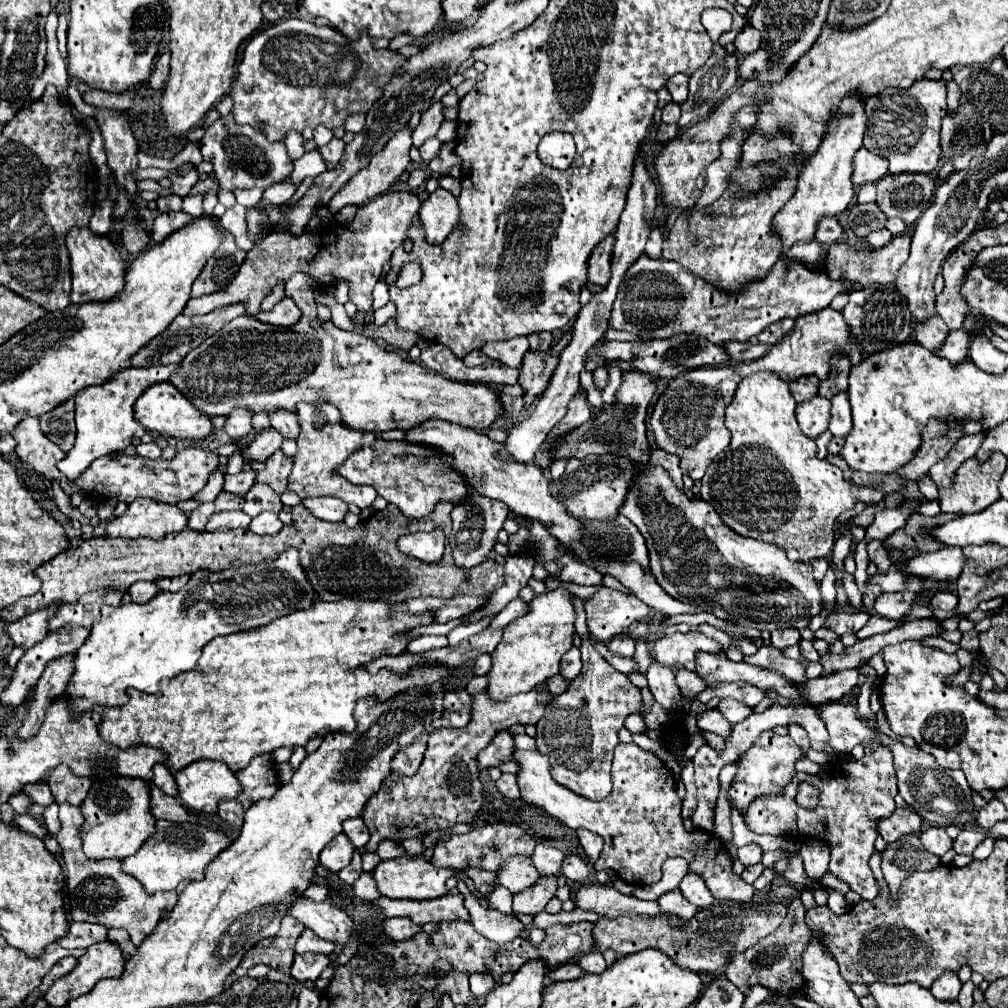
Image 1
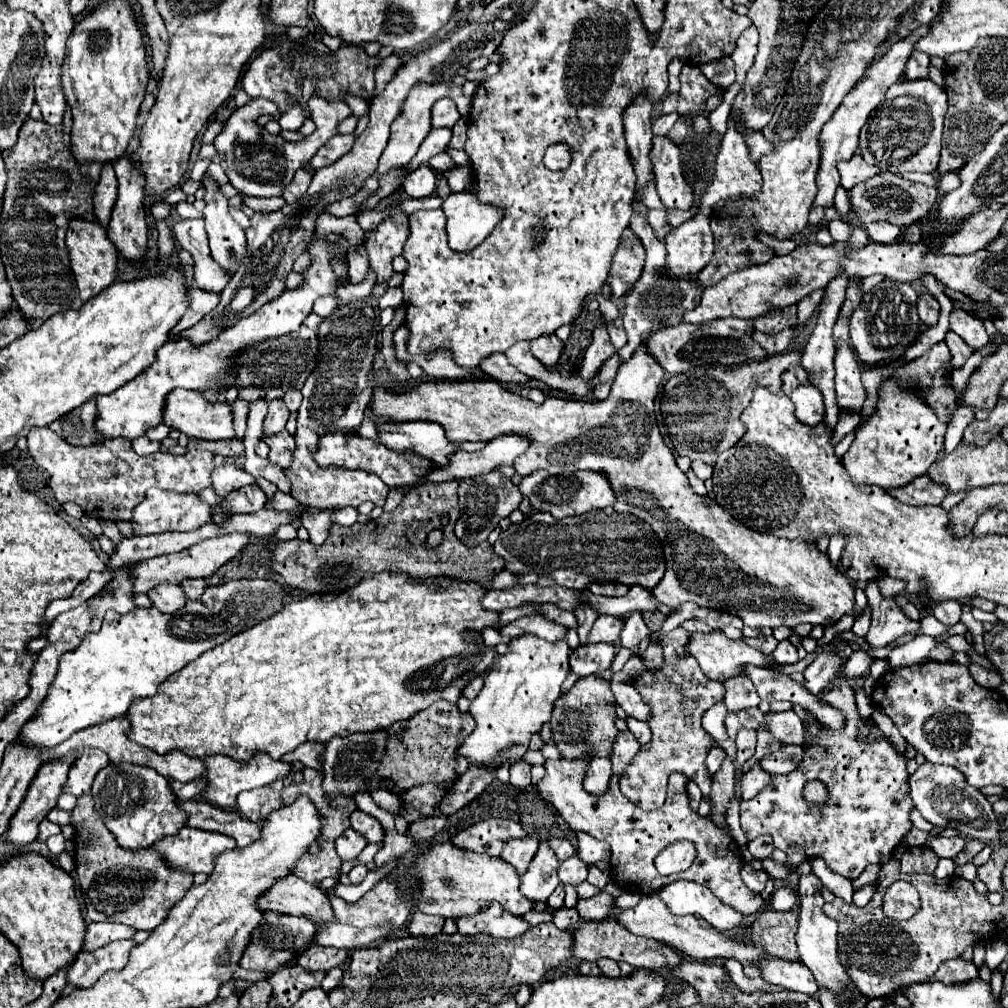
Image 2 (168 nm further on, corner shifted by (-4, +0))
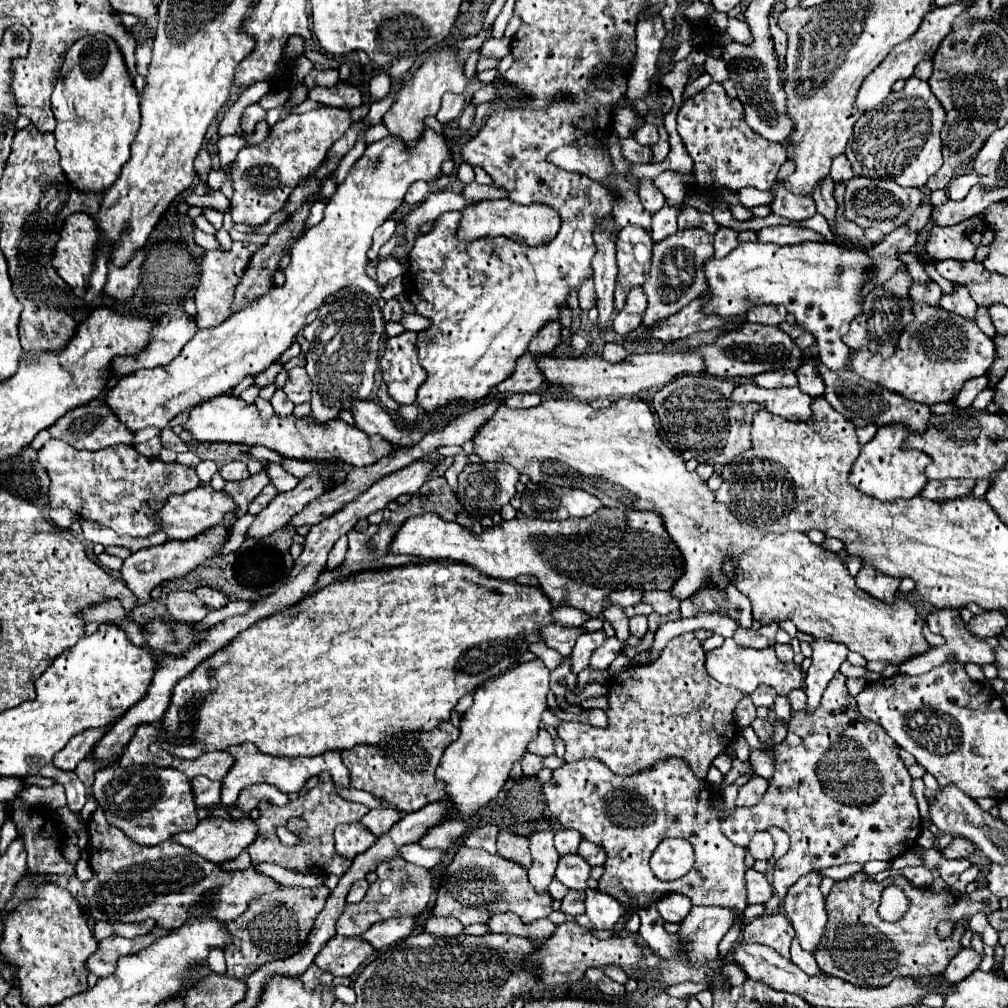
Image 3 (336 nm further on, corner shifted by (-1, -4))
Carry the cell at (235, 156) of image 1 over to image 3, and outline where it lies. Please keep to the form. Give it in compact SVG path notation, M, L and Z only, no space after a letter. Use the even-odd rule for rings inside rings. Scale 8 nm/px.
M321 108L307 114L293 114L271 128L269 140L259 146L243 148L231 168L235 188L231 198L233 222L253 228L267 224L267 220L285 206L299 180L313 174L325 162L329 148L345 134L349 124L349 110L343 108Z

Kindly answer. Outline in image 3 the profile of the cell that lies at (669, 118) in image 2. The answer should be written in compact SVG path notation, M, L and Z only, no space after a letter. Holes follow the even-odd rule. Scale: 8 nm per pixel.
M645 122L641 128L637 128L637 130L633 132L633 138L635 138L639 144L653 144L653 142L657 142L657 126Z

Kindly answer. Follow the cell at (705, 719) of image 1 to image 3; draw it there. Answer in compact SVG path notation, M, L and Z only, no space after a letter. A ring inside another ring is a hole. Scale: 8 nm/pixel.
M751 750L751 758L749 762L753 764L755 774L759 774L761 778L769 780L773 774L773 754L771 752L759 752L759 750Z

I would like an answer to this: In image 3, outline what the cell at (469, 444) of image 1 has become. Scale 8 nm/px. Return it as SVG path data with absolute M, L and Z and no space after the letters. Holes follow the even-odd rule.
M353 400L353 410L355 426L367 434L379 434L387 442L397 444L397 446L413 446L421 440L421 432L415 428L401 428L395 424L395 420L383 410L379 404L373 400Z

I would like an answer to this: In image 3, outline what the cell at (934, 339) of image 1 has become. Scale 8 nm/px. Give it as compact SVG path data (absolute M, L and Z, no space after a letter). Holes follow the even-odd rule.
M933 280L913 282L909 294L911 294L913 302L925 302L925 304L931 304L931 306L937 306L939 300L941 300L941 296L943 296L939 284L933 282Z

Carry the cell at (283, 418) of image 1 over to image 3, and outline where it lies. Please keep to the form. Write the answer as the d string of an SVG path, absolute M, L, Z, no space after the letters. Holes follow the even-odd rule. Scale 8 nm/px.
M299 366L289 370L289 378L287 378L285 386L283 386L283 392L295 404L309 402L309 398L311 398L311 382L309 382L307 370L299 368Z

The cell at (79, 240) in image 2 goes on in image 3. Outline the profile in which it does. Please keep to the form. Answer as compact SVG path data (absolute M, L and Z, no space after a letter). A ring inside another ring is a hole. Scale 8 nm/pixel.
M77 212L67 218L67 222L61 228L61 236L55 244L55 254L51 258L51 264L57 270L57 274L71 286L73 294L77 294L79 298L83 298L89 288L89 278L93 272L93 262L95 262L95 246L99 242L97 238L99 238L99 232L93 218L89 214Z

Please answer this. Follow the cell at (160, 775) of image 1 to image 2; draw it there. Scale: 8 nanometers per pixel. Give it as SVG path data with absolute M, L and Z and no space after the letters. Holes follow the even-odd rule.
M196 778L196 780L190 780L190 782L176 782L176 780L168 780L170 782L170 788L172 792L180 798L180 800L192 800L192 798L198 798L202 788L206 786L206 780L204 778Z

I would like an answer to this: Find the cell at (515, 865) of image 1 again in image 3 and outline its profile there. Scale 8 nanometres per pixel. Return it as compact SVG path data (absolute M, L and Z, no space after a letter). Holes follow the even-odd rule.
M499 830L497 836L497 848L499 848L499 856L515 860L519 864L523 864L525 868L531 866L531 854L529 854L529 840L525 836L513 834L513 832L505 832Z

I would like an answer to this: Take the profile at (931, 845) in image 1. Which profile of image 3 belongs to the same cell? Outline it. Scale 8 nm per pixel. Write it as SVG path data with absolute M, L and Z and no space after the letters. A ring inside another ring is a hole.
M957 836L957 838L943 850L943 858L969 858L975 850L977 850L977 848L973 846L973 842Z

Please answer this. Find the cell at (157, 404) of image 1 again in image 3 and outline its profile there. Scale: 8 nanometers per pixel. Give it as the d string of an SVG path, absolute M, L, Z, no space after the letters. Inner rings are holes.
M215 396L189 412L187 430L203 442L235 442L247 446L265 446L271 448L287 458L313 458L313 460L327 460L327 462L345 462L347 466L369 466L381 460L383 456L393 454L393 446L383 440L381 436L365 434L357 430L357 426L345 424L343 420L335 418L333 422L313 422L313 416L297 418L297 416L271 416L269 420L261 418L255 404L247 404L235 396Z

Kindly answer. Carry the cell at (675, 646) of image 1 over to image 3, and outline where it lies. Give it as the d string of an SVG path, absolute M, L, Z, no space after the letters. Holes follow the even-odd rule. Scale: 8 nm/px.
M727 638L723 642L721 648L709 650L707 652L707 672L721 684L725 686L735 686L739 690L743 690L745 694L755 692L759 686L771 686L775 688L777 694L787 696L791 690L801 686L803 674L799 676L799 668L791 662L791 664L783 664L781 660L775 658L773 648L763 648L763 650L755 650L755 648L741 648L737 646L731 638Z

